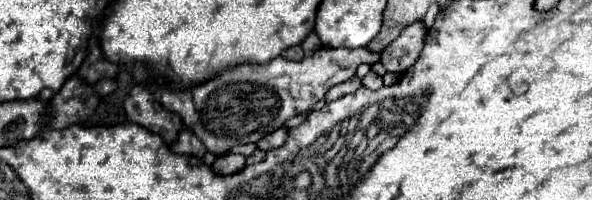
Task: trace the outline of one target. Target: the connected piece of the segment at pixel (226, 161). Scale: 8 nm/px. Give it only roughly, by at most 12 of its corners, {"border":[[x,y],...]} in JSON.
{"border":[[224,154],[212,164],[216,174],[234,174],[246,166],[246,156]]}

